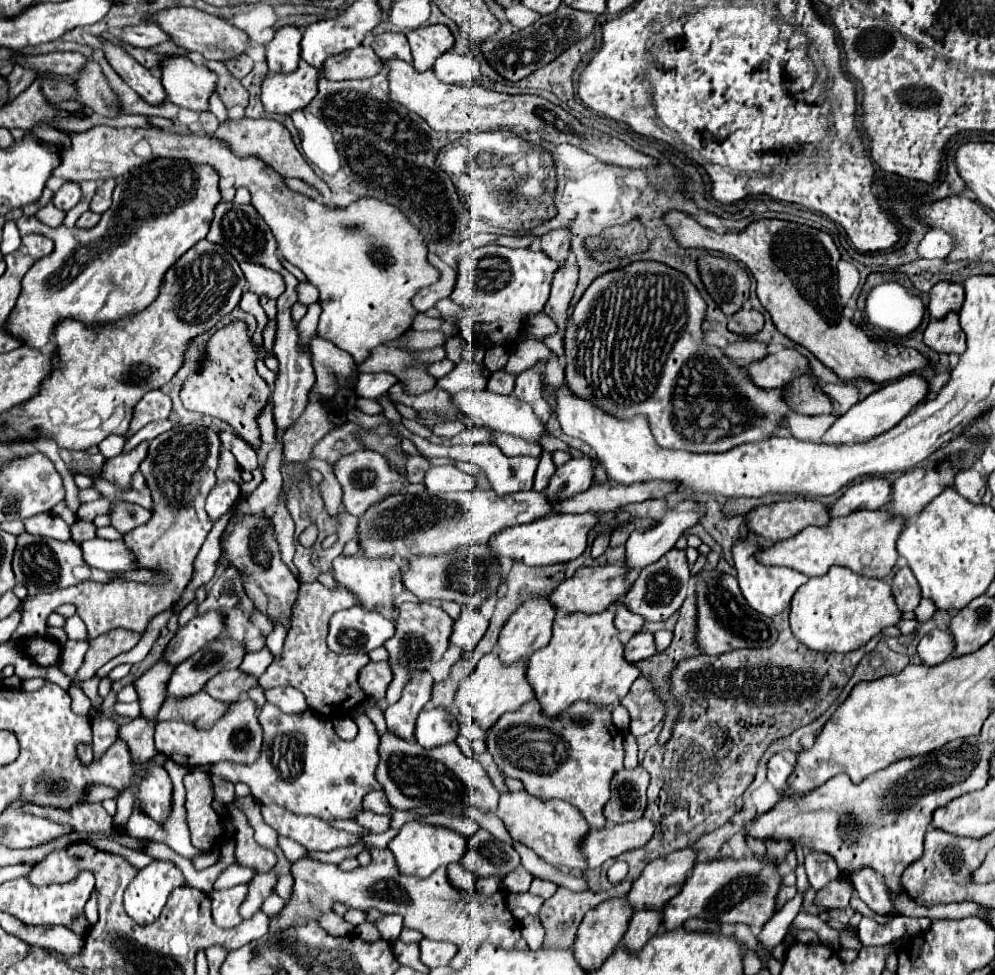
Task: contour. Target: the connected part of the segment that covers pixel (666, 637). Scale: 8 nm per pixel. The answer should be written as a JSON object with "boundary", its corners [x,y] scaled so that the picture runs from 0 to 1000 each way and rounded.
{"boundary":[[[662,646],[662,648],[658,648],[660,671],[664,671],[664,669],[668,669],[668,667],[670,667],[670,663],[674,661],[674,654],[676,654],[676,650],[674,650],[674,648],[670,648],[670,646]]]}

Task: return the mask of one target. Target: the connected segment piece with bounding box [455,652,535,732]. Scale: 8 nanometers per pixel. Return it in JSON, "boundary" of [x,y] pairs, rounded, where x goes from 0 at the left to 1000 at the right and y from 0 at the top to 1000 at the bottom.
{"boundary":[[[491,669],[481,677],[477,689],[473,689],[471,695],[467,695],[461,702],[461,708],[457,712],[457,722],[461,724],[463,732],[471,734],[475,741],[479,741],[483,745],[485,751],[489,751],[491,745],[495,745],[504,732],[522,728],[528,720],[532,720],[538,714],[536,706],[532,704],[530,695],[528,695],[528,687],[530,687],[528,679],[508,683],[499,675],[497,669]]]}

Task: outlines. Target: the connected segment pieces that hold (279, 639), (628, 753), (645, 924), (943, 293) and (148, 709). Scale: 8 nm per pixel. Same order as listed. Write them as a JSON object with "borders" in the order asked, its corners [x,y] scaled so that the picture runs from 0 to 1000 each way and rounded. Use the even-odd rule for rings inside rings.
{"borders":[[[[274,640],[274,648],[268,652],[268,665],[276,671],[276,675],[282,673],[286,652],[288,652],[288,644],[284,640]]],[[[632,753],[630,757],[628,757],[628,786],[630,788],[640,788],[640,761],[638,761],[638,757]]],[[[642,933],[636,937],[632,952],[624,964],[634,976],[648,970],[648,966],[660,958],[660,954],[666,948],[666,935],[664,933]]],[[[944,289],[936,297],[936,310],[934,310],[934,322],[942,328],[946,328],[954,320],[964,320],[968,314],[970,297],[966,291],[954,291]]],[[[158,679],[140,697],[136,697],[136,706],[142,718],[142,734],[154,736],[160,730],[166,718],[166,699],[170,699],[170,691],[174,691],[176,685],[178,683],[170,683],[170,679]]]]}

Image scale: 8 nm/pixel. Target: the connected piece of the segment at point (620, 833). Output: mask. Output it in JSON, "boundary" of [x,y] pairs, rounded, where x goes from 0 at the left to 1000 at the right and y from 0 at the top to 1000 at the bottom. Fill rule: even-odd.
{"boundary":[[[644,839],[640,843],[630,843],[630,845],[610,845],[610,849],[606,851],[594,851],[586,862],[586,876],[590,878],[592,890],[600,890],[606,884],[620,880],[622,876],[628,876],[632,872],[642,872],[652,864],[652,859],[656,859],[656,851],[658,851],[656,843],[652,843],[650,839]]]}

